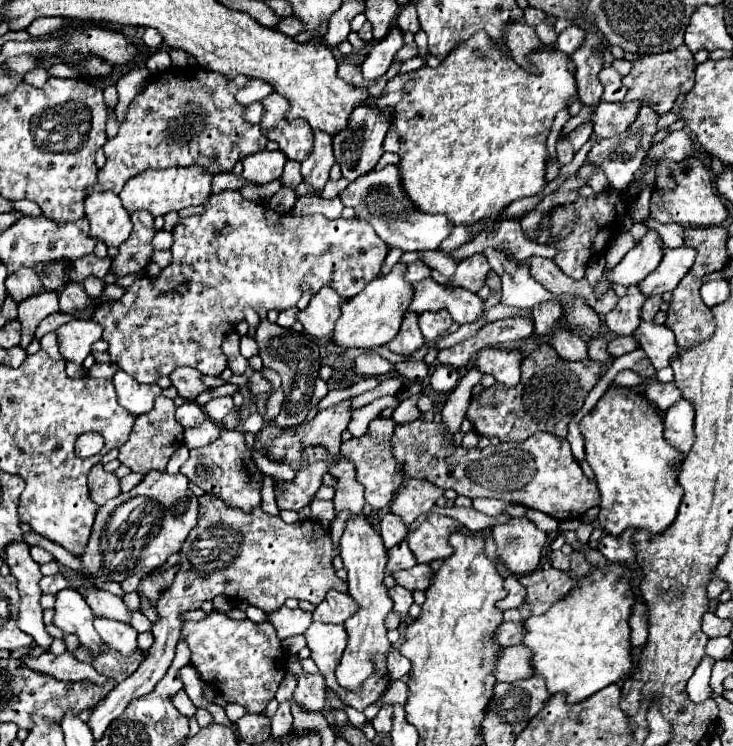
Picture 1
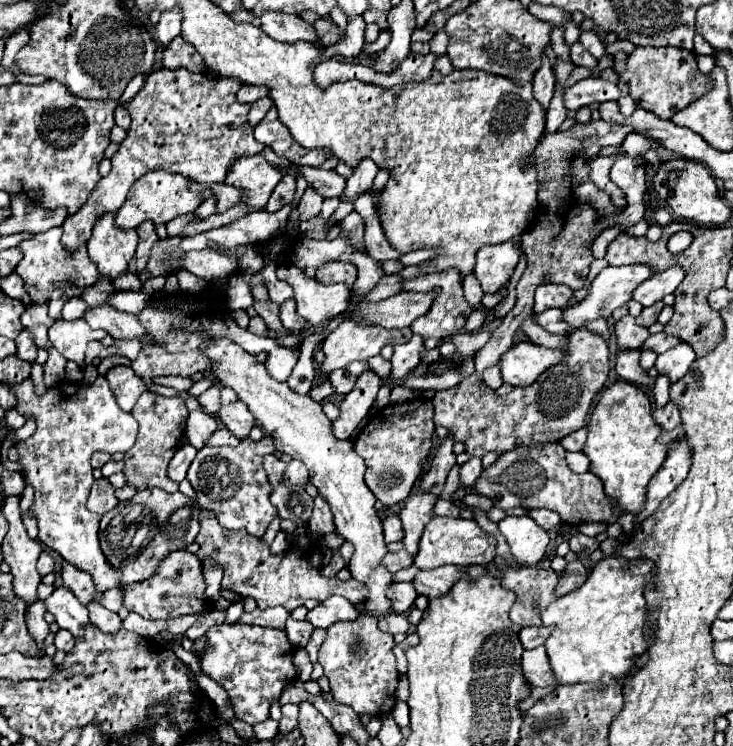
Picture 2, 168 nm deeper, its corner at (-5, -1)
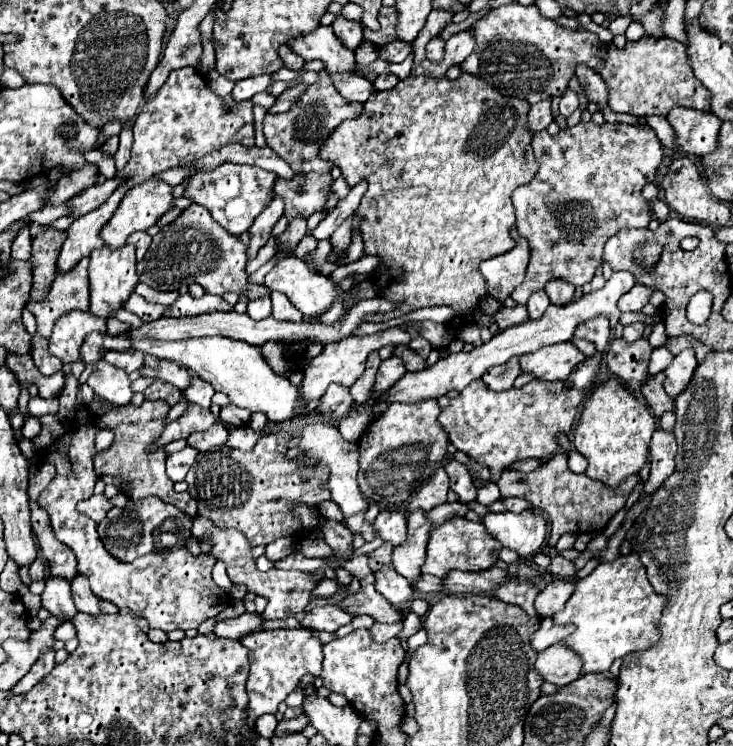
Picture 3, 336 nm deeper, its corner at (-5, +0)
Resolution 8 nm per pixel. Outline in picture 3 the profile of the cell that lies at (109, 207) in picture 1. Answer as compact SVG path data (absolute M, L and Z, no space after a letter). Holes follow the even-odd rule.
M103 246L101 250L95 250L91 254L91 264L89 264L89 280L91 280L91 304L89 312L97 318L109 318L115 310L121 310L123 304L129 300L133 294L135 286L139 284L137 276L137 262L135 262L135 250L133 246L123 246L121 250L109 250Z

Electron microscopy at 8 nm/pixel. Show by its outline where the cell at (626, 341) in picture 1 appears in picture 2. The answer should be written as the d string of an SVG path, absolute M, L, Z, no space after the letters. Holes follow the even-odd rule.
M657 333L657 335L649 335L649 339L641 345L641 349L649 349L649 351L655 351L655 353L663 353L663 351L667 351L669 347L673 347L677 343L681 343L681 339L673 339L667 333Z

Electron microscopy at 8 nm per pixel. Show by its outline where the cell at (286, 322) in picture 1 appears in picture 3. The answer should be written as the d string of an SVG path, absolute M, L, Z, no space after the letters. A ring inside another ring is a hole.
M273 292L271 300L273 300L273 318L275 320L279 320L279 322L301 322L303 320L303 314L283 294Z

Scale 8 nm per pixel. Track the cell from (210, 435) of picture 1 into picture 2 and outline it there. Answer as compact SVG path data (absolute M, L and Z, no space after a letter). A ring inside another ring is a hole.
M219 427L207 441L205 441L205 445L237 445L239 443L239 439L227 429L227 427Z

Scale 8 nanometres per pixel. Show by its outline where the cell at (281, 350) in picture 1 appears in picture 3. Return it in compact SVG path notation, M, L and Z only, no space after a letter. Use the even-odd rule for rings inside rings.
M191 204L181 216L163 226L161 232L153 238L151 248L147 250L145 258L137 264L139 280L155 290L171 292L179 290L181 286L199 284L207 294L225 294L225 292L241 292L247 288L249 298L259 298L269 292L265 286L255 286L247 282L245 264L247 264L247 246L233 234L229 234L223 226L219 226L205 206Z

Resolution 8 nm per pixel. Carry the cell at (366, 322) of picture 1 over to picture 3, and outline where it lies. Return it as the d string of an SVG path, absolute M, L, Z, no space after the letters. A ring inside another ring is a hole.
M387 328L383 332L377 332L373 336L349 336L349 338L343 338L339 342L331 342L323 348L323 352L319 356L315 356L303 370L303 382L301 382L301 388L299 388L299 398L303 404L311 402L311 400L317 400L321 398L321 394L325 394L327 386L329 384L339 384L339 386L353 386L353 382L363 374L365 370L365 358L369 352L373 350L379 350L387 344L407 344L409 342L409 334L401 328Z

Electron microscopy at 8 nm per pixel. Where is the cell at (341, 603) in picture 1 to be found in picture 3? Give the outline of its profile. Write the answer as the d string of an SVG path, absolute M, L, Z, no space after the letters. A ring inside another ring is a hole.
M323 606L323 608L313 608L305 614L301 620L303 628L313 628L313 630L325 630L325 632L335 632L341 626L349 624L353 616L339 606Z

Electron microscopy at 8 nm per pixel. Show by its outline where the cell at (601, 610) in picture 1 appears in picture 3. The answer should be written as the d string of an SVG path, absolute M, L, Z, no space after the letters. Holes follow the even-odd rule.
M631 552L613 562L599 564L587 578L579 580L575 584L575 592L565 604L565 610L557 612L553 620L557 624L577 626L577 630L565 638L565 644L583 658L583 674L607 672L617 658L623 658L629 652L649 650L657 644L657 620L663 606L665 598L657 596L649 584L639 554Z

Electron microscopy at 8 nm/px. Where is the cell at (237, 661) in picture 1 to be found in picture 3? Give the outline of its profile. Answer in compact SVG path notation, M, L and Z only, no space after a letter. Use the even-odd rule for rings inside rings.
M297 628L297 630L263 630L251 632L241 638L241 644L251 648L249 652L249 678L247 678L247 694L249 694L249 724L255 724L257 716L275 714L277 706L297 688L299 680L305 674L319 676L323 662L323 644L313 636L313 630Z

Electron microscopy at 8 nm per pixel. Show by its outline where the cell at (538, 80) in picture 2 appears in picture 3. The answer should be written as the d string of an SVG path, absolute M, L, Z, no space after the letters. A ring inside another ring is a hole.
M539 102L539 104L533 104L533 106L531 106L525 128L527 128L531 134L535 134L535 132L545 130L551 122L553 122L551 102Z

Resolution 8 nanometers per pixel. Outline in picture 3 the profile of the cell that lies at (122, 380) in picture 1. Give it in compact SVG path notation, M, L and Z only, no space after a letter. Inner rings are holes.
M101 360L91 376L87 378L87 384L93 388L95 396L109 400L115 406L125 406L131 402L131 380L125 374L125 370L117 370L115 366L109 366L105 360Z

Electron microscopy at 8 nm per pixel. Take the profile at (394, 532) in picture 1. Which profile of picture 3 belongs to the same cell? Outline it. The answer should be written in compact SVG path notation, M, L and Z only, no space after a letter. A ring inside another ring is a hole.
M391 510L379 512L379 516L373 522L373 528L379 538L383 538L385 542L391 542L393 546L399 546L401 542L405 542L407 520L405 520L405 514L401 512L391 512Z

